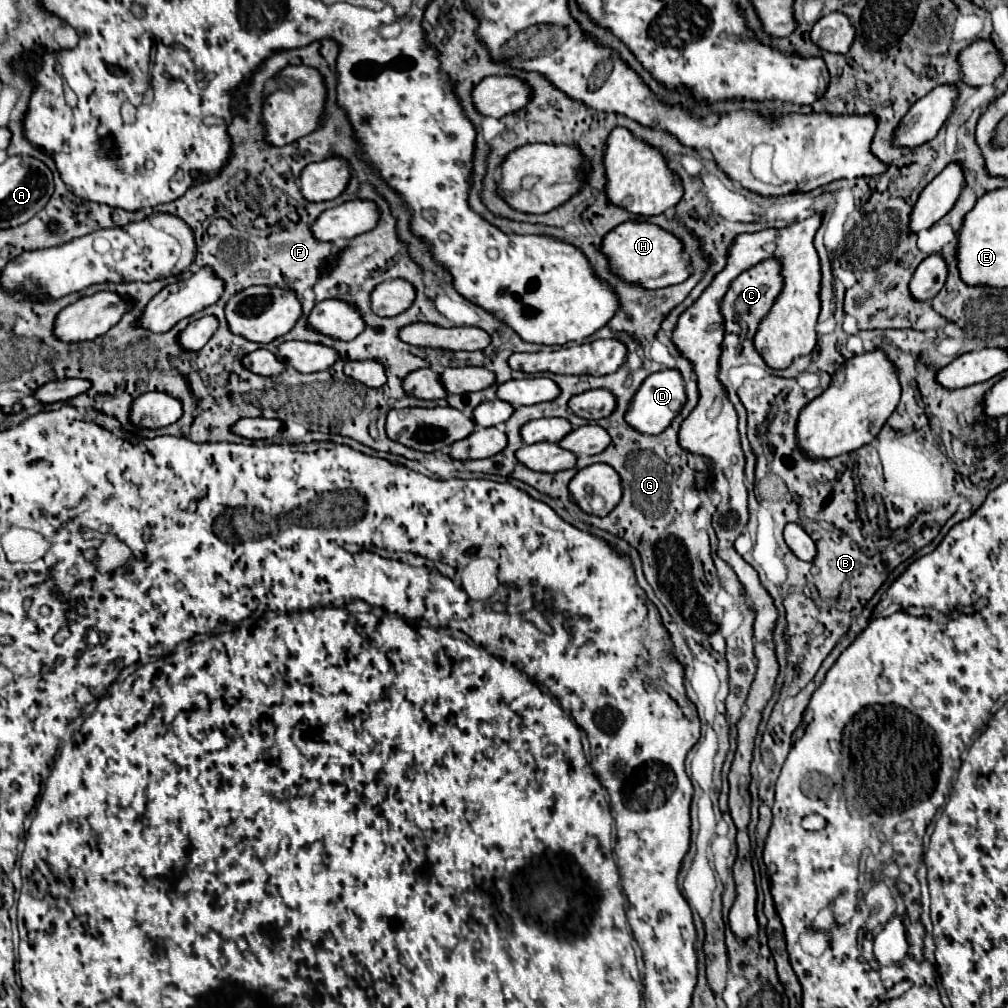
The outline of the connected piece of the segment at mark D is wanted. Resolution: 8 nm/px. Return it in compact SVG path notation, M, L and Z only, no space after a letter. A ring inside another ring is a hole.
M664 369L664 371L652 373L642 383L642 387L636 391L636 395L632 399L632 405L626 413L626 421L640 433L658 435L666 427L670 427L674 417L682 411L684 403L686 403L686 389L684 389L684 379L682 379L680 371L678 369Z

